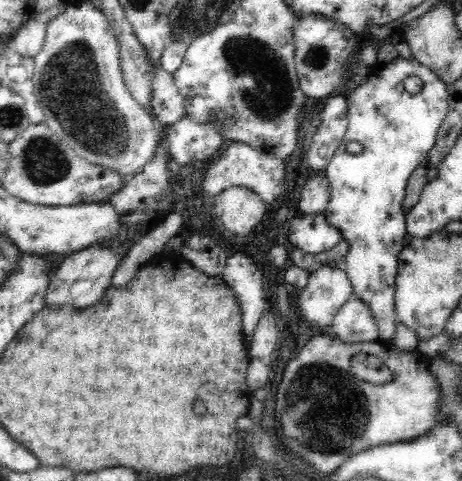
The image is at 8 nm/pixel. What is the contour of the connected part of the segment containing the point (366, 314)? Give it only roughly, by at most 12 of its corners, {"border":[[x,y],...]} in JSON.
{"border":[[352,296],[329,333],[344,343],[378,341],[370,307]]}

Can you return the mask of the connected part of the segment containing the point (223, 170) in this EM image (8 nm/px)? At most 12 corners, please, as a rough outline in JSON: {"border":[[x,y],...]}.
{"border":[[227,143],[202,173],[216,196],[244,186],[267,204],[288,179],[284,160],[262,148]]}

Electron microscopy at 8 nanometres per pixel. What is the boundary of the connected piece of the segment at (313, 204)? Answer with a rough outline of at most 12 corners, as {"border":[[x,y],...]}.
{"border":[[319,171],[307,178],[298,202],[306,216],[324,214],[330,181]]}

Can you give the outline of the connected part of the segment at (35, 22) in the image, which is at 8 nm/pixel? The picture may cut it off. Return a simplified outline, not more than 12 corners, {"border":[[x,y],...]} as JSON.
{"border":[[62,2],[32,14],[12,35],[16,52],[34,58],[42,48],[48,24],[62,14]]}

